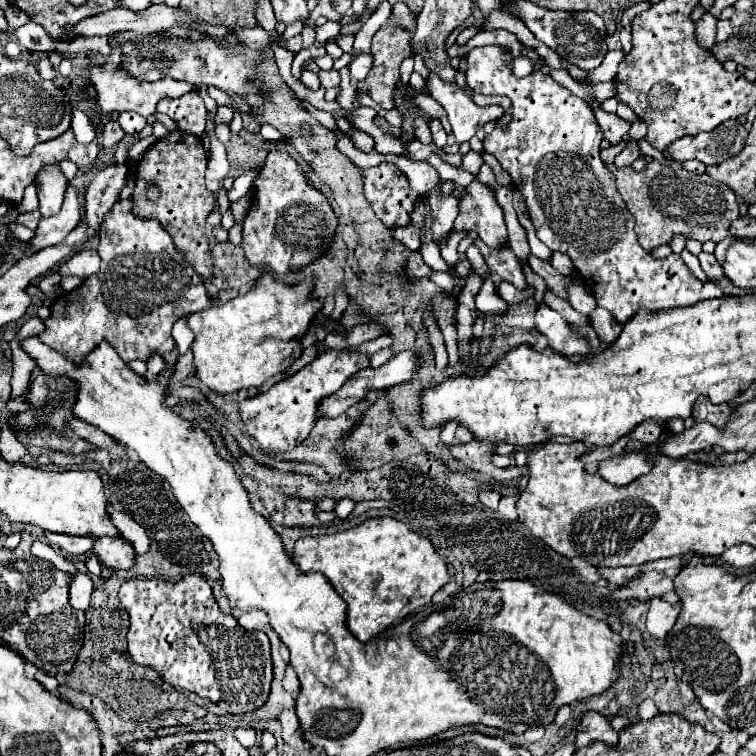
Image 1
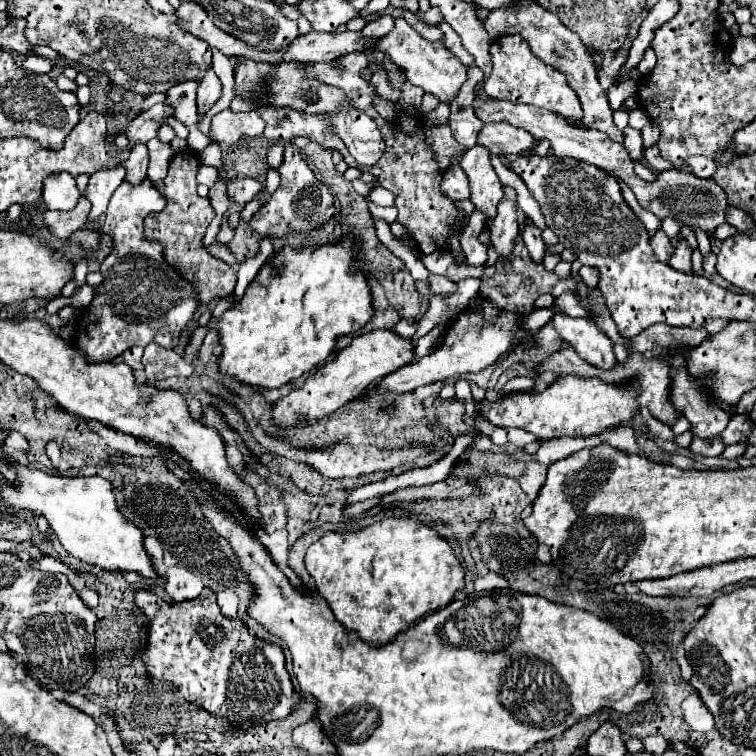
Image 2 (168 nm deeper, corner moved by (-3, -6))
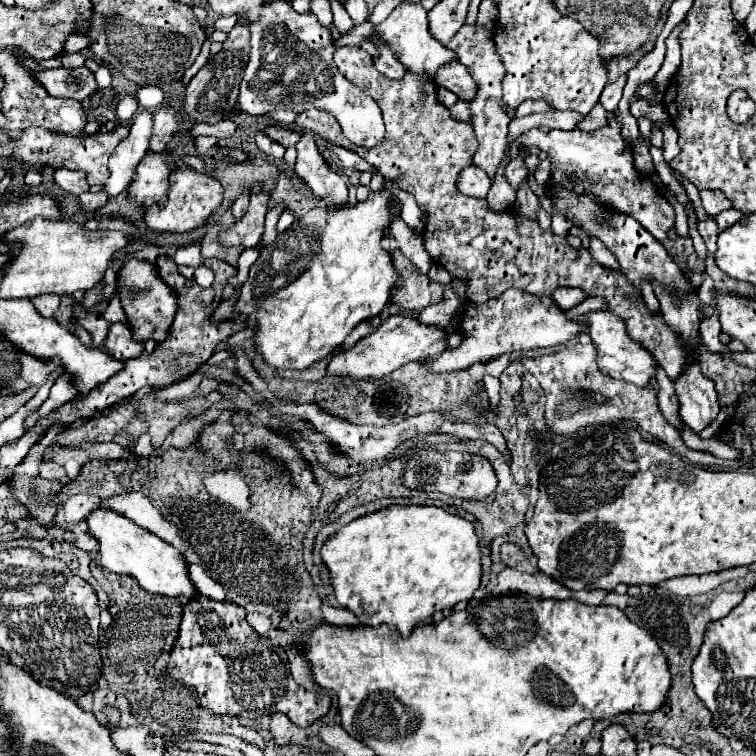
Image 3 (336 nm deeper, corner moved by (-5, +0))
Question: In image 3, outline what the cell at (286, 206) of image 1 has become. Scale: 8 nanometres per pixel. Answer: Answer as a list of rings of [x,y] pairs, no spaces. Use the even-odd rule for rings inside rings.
[[[304,133],[296,143],[298,159],[296,159],[296,175],[306,183],[306,187],[320,199],[330,201],[332,205],[346,203],[348,185],[344,179],[330,169],[324,157],[318,151],[314,133]]]

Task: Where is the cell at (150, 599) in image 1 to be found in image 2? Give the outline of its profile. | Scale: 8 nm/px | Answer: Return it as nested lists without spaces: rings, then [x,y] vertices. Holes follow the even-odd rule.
[[[136,589],[134,601],[136,607],[144,609],[144,615],[148,619],[146,645],[140,653],[146,671],[152,679],[170,681],[186,701],[216,715],[222,715],[220,711],[224,709],[240,709],[240,727],[254,727],[272,719],[282,719],[298,701],[298,695],[294,695],[294,687],[284,667],[282,649],[274,643],[266,643],[250,635],[250,631],[242,625],[240,619],[224,617],[218,609],[214,591],[204,589],[192,601],[170,603],[158,597],[152,589]]]

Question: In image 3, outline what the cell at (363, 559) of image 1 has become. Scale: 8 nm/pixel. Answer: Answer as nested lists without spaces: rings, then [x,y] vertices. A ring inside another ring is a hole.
[[[392,505],[374,513],[368,513],[364,517],[358,517],[354,521],[350,521],[348,525],[344,525],[336,535],[332,535],[326,545],[322,547],[322,559],[330,569],[330,577],[332,577],[332,585],[334,585],[334,595],[338,599],[338,603],[352,611],[364,625],[370,627],[378,627],[378,625],[394,625],[398,627],[398,631],[406,637],[414,625],[426,621],[428,617],[432,617],[434,611],[444,611],[444,609],[454,609],[458,603],[462,601],[470,601],[474,591],[480,587],[480,577],[482,577],[482,563],[480,563],[482,551],[478,545],[478,537],[474,531],[474,525],[462,517],[450,515],[440,507],[400,507],[400,505]]]

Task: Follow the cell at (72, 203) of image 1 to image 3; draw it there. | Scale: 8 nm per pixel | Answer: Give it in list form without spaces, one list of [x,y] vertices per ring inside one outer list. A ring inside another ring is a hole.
[[[140,111],[134,117],[134,123],[130,127],[128,139],[124,139],[112,153],[110,157],[110,179],[104,185],[104,191],[108,191],[110,197],[120,195],[128,185],[132,183],[136,175],[136,167],[144,153],[148,151],[148,143],[152,139],[152,125],[154,125],[154,115],[150,111]]]

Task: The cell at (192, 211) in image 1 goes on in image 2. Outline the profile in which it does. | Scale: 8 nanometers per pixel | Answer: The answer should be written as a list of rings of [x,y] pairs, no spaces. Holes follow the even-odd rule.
[[[192,149],[178,151],[172,157],[166,179],[154,183],[154,187],[158,191],[162,191],[162,195],[166,197],[166,207],[164,207],[164,211],[150,213],[144,219],[144,233],[148,239],[160,241],[164,245],[166,261],[170,265],[176,265],[182,271],[182,275],[190,275],[190,279],[194,279],[194,287],[198,291],[198,301],[202,305],[208,305],[212,299],[228,297],[234,291],[236,269],[232,269],[228,263],[210,255],[206,245],[202,243],[206,227],[214,219],[214,209],[206,197],[200,197],[196,193],[198,167],[200,167],[200,157]]]

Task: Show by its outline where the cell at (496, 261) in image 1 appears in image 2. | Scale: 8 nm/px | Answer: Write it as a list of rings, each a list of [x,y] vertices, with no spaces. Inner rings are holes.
[[[504,187],[504,199],[498,205],[498,215],[494,219],[494,249],[500,259],[508,261],[518,237],[516,221],[516,193],[510,187]]]

